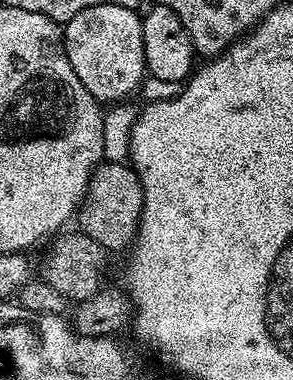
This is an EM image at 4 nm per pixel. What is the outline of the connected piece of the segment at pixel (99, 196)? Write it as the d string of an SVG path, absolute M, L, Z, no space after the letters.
M104 161L96 167L91 175L87 186L87 197L79 204L77 212L77 223L81 226L82 234L93 237L104 249L104 252L111 251L126 252L135 242L135 236L139 234L139 219L143 216L143 186L135 168L123 161Z

